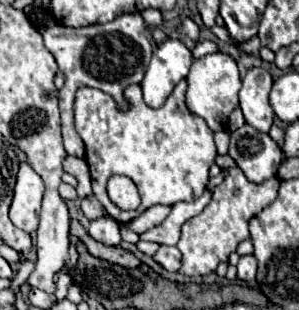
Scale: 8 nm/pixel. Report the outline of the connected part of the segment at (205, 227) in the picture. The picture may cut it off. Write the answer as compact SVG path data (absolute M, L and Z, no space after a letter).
M239 167L225 169L225 179L215 187L211 203L195 217L181 225L181 239L177 249L181 251L181 275L209 275L217 269L221 261L229 259L229 253L237 249L243 239L249 239L249 219L263 211L275 201L279 189L279 179L267 179L261 185L251 183Z

